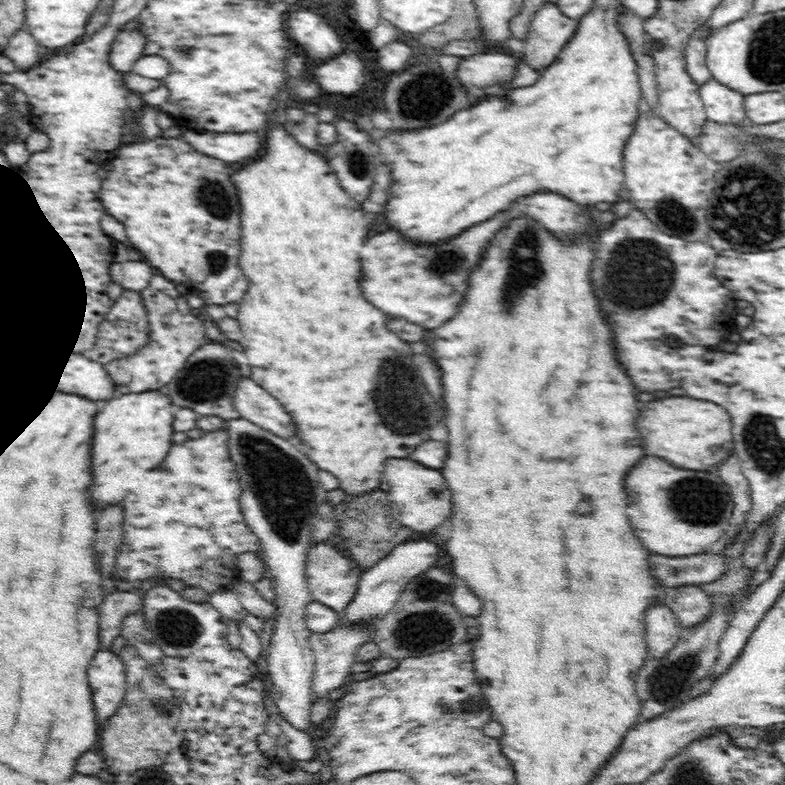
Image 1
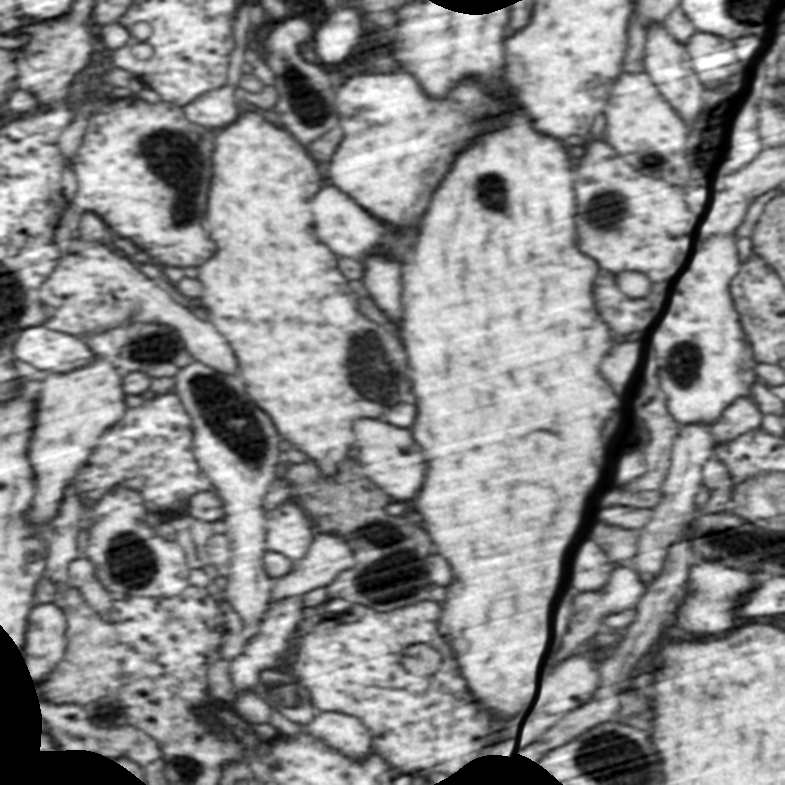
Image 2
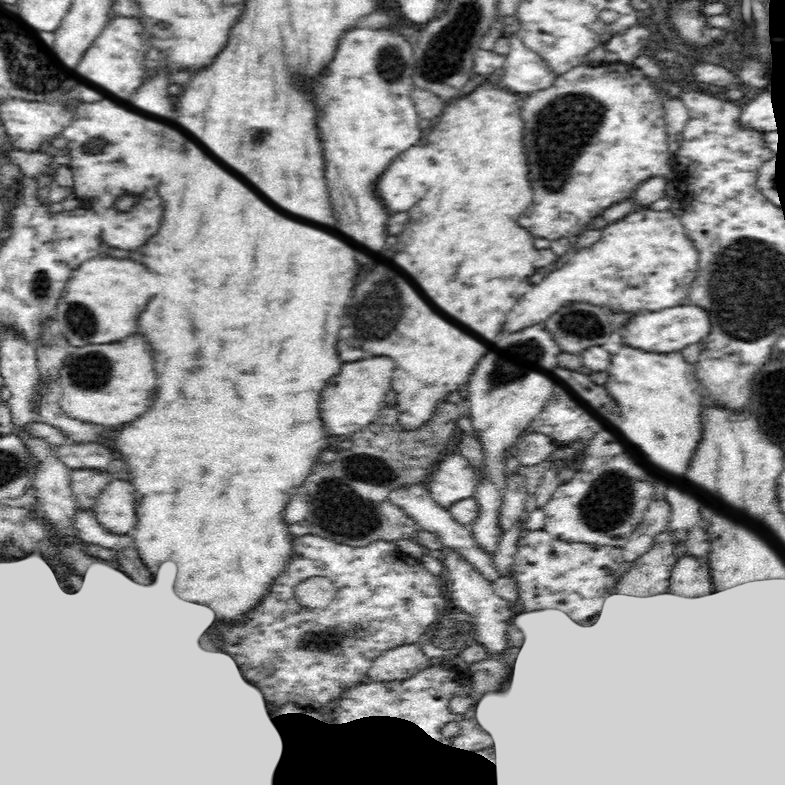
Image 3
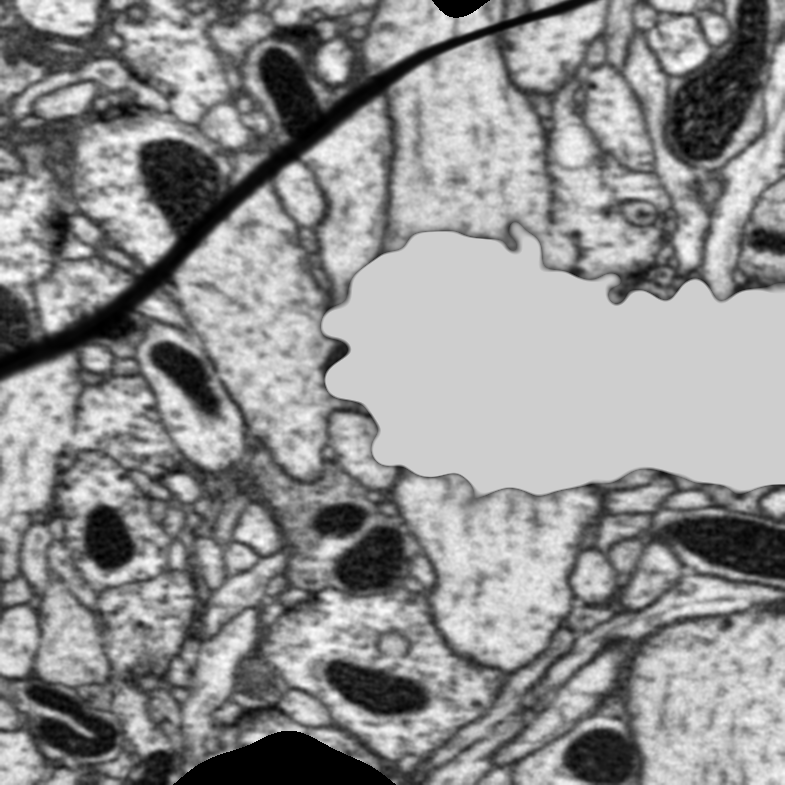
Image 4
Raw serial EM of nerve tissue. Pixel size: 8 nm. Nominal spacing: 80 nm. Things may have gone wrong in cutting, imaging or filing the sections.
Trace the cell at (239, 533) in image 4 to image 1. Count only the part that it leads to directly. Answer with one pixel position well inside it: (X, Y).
(330, 577)

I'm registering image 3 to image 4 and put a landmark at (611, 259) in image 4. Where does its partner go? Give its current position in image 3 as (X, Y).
(124, 192)

